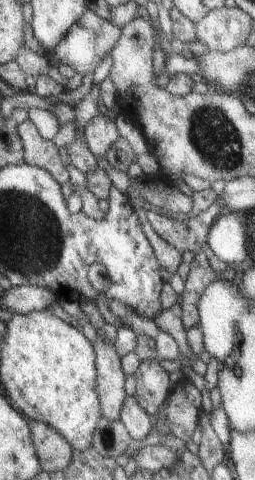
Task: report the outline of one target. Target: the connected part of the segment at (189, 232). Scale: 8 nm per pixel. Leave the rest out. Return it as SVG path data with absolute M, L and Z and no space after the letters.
M220 197L213 203L188 220L179 222L172 217L160 215L154 211L146 211L145 217L158 236L178 250L179 253L197 253L206 245L207 234L214 219L222 214Z

